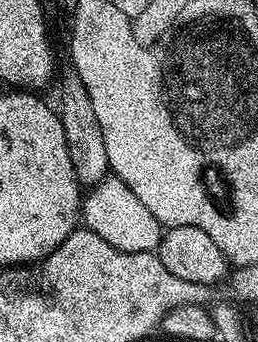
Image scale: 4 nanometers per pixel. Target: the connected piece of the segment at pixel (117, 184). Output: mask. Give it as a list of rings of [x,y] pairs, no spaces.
[[[112,174],[105,176],[84,193],[83,224],[99,234],[99,238],[103,238],[107,246],[115,246],[115,250],[124,252],[156,253],[163,231],[155,214],[151,214],[151,210],[147,210],[147,206],[143,206],[139,198],[135,198],[131,186]]]

